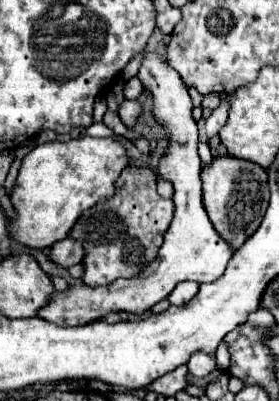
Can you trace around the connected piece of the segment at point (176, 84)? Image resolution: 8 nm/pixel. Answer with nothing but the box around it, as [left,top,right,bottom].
[38,54,232,326]

